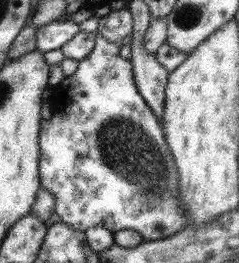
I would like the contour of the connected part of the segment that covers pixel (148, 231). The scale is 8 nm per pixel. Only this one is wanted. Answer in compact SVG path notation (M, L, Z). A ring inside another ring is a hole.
M97 35L94 49L79 61L76 73L65 76L59 83L58 89L53 90L52 117L46 123L42 123L41 129L42 187L54 195L57 202L57 214L62 218L62 222L78 231L85 233L91 227L102 226L112 233L133 229L140 233L146 242L168 238L185 227L185 217L183 217L183 209L180 206L180 195L182 194L180 194L178 165L174 162L173 151L170 151L169 143L166 142L164 127L161 125L160 119L137 88L136 78L133 74L133 62L122 58L119 51L118 43L112 43L103 35Z

